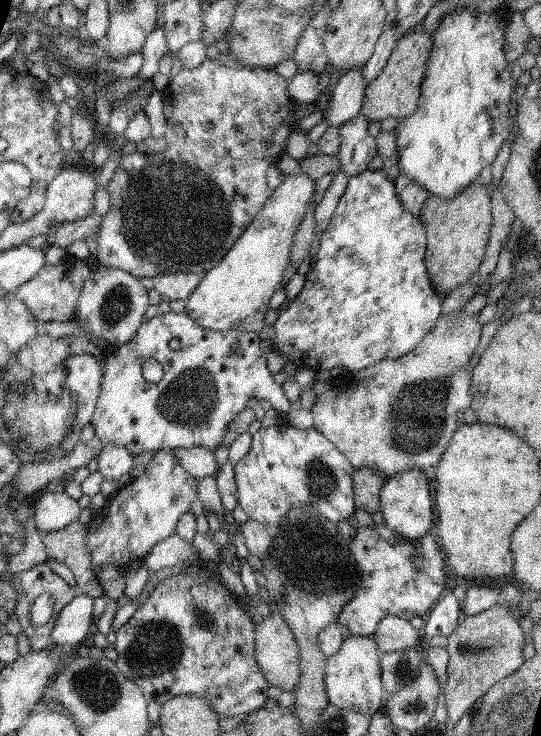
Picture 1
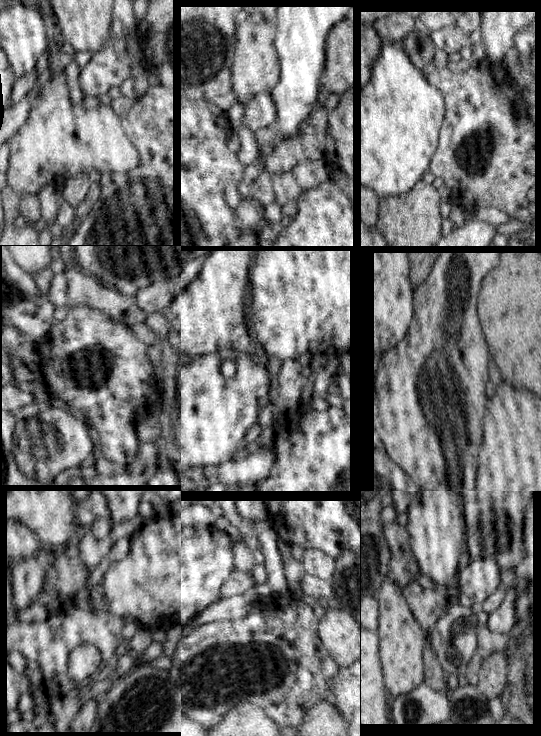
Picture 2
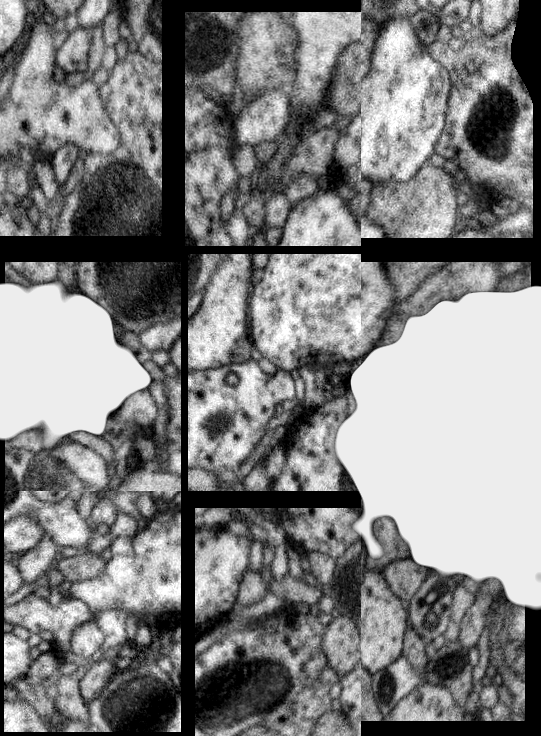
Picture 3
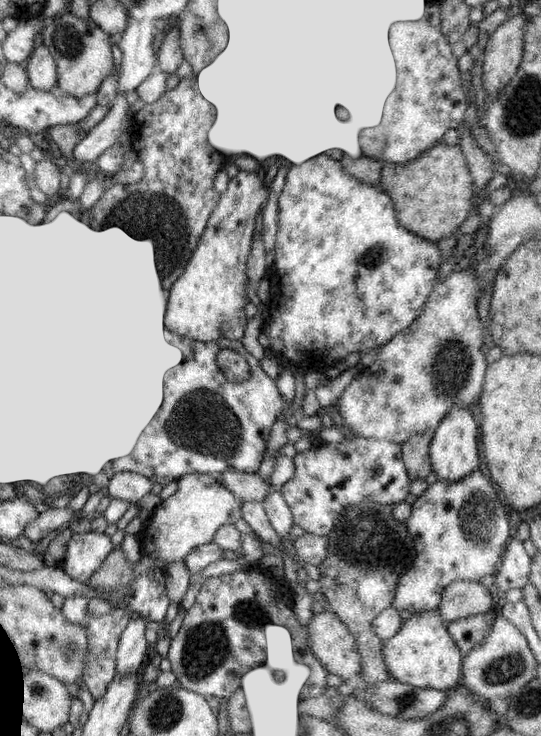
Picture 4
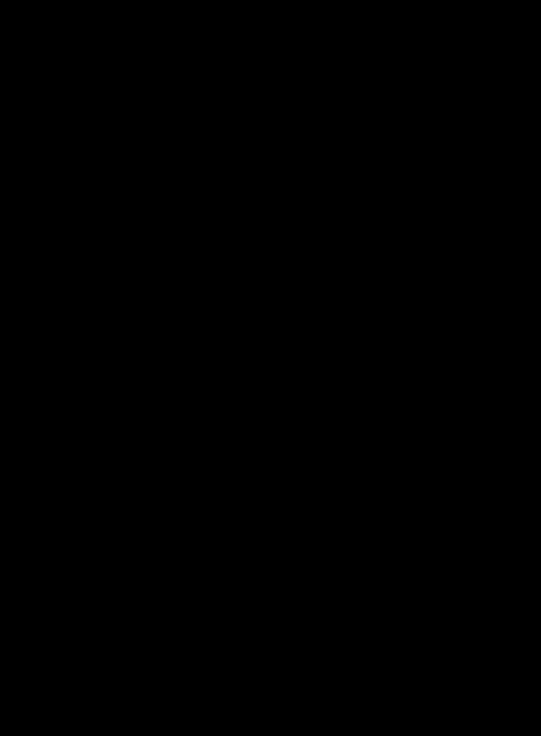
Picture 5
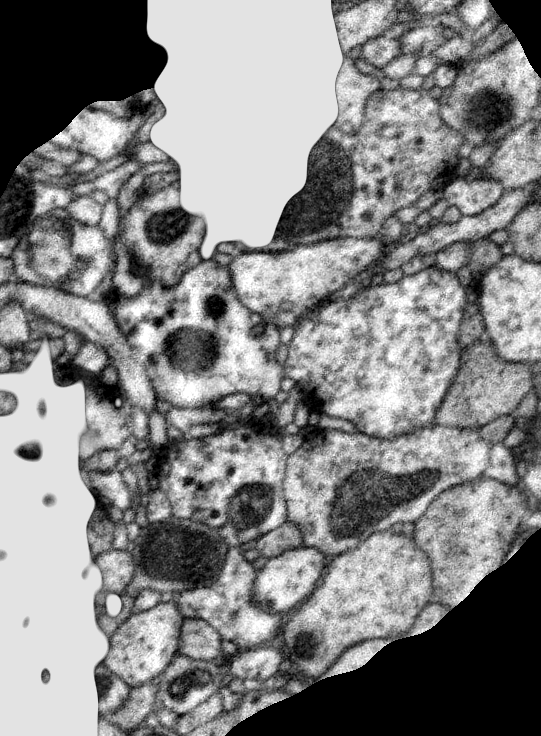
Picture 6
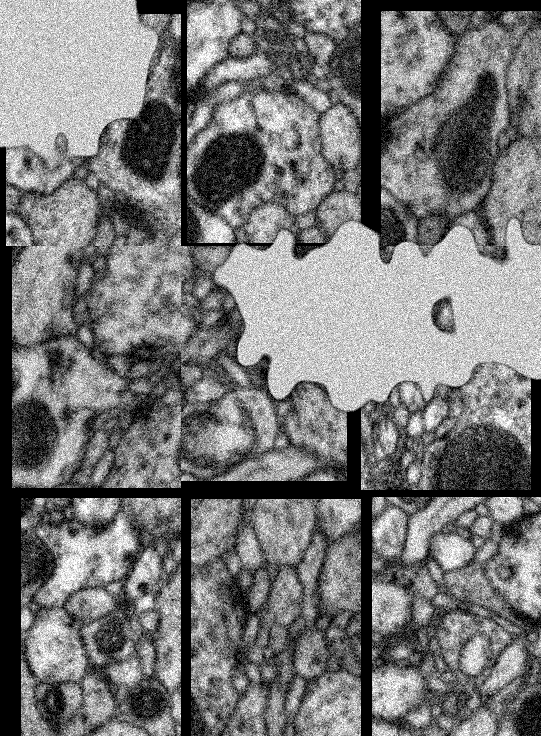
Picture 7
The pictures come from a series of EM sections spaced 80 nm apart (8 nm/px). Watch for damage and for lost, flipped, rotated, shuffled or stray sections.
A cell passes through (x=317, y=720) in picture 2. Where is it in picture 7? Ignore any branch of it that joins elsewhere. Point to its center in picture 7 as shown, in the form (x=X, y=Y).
(x=340, y=216)

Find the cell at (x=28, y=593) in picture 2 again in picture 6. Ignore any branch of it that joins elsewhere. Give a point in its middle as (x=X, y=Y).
(x=94, y=322)

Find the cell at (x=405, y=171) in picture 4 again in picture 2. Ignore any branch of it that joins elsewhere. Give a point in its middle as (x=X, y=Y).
(x=413, y=225)

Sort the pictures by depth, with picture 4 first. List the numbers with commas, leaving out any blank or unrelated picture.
4, 1, 7, 6, 3, 2

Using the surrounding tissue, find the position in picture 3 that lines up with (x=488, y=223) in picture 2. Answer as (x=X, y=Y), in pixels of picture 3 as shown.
(x=514, y=214)

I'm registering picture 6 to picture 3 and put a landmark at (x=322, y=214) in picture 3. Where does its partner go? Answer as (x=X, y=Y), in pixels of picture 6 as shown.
(x=440, y=297)

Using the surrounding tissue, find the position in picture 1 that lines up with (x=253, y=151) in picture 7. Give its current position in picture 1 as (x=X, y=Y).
(x=182, y=644)

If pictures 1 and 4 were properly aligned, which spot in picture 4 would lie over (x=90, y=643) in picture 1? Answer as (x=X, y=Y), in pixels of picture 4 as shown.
(x=145, y=673)

